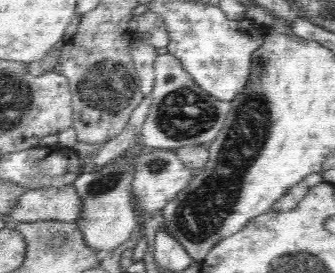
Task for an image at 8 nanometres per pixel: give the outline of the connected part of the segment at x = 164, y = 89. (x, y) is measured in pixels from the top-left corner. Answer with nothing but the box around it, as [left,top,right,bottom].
[140,53,231,150]

